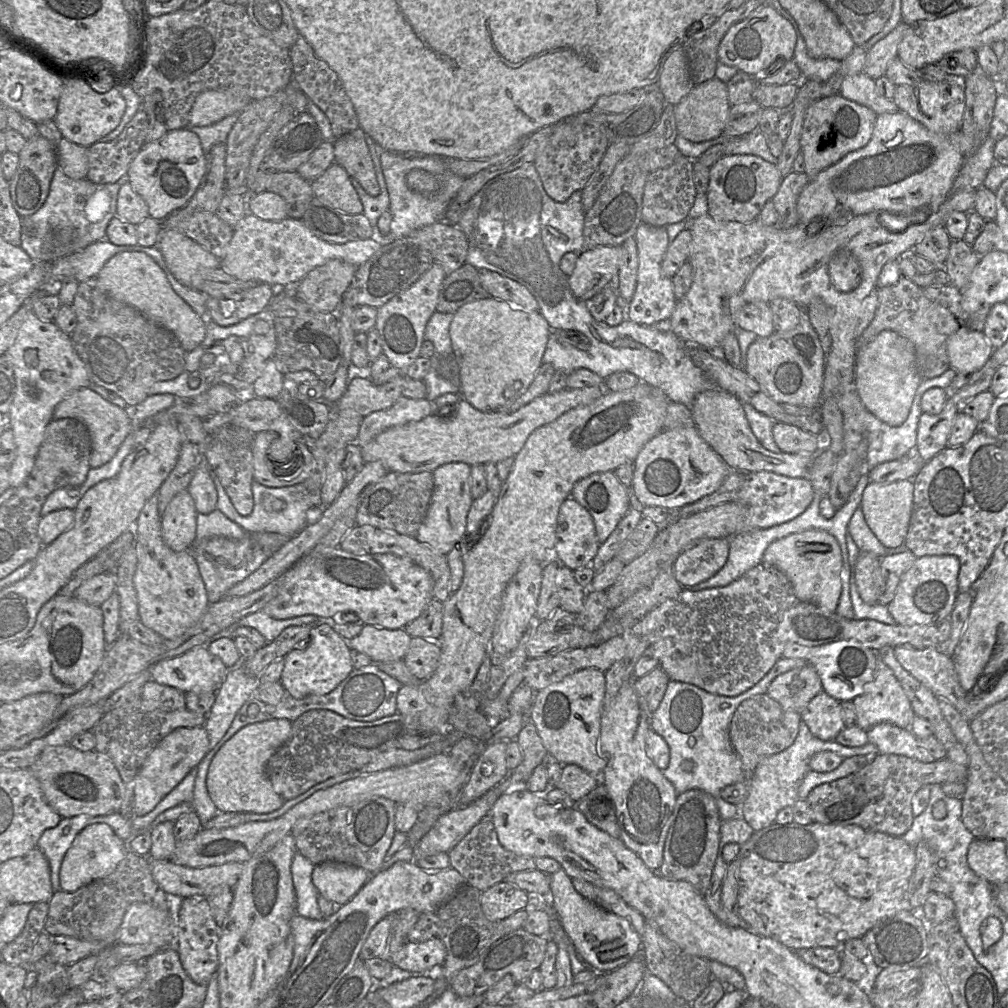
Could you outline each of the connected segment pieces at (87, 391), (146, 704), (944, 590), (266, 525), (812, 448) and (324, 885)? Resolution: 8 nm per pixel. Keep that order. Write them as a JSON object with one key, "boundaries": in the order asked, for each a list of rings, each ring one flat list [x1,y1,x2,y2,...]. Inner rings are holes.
{"boundaries":[[[89,387,79,388,67,395,55,408,53,419,76,418,82,421,91,436,90,467,97,468,109,462,132,431,125,409,105,400]],[[149,680,141,693,143,710,172,712,186,708,186,694,174,687]],[[954,555,917,557,912,566,901,576,893,600,887,605,897,624,938,625,949,619,958,591,959,559]],[[208,463,207,466,217,491,216,509,221,511,231,521,238,524,247,533,274,532,293,537,307,526,306,511,313,506,322,505,321,490,311,491,308,490,303,484,281,488,267,487,260,484,258,481,253,480,251,489,253,494,254,507,249,515,243,516,239,514,233,506,216,473,212,470],[267,494,284,501,286,503,285,508,280,511,267,511,262,504,262,498]],[[775,422,773,438,781,452,818,453,816,435,784,422]],[[324,862,314,866,312,883,327,900,346,904,365,885,371,873,351,864]]]}

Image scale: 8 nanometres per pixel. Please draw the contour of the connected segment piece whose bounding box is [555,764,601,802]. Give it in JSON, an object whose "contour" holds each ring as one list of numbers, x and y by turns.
{"contour":[[576,764,563,765,562,775,555,788,565,791,575,802,584,798,600,784,600,779]]}

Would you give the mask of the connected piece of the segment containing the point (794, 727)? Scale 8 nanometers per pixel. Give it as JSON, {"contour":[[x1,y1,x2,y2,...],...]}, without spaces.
{"contour":[[765,694,743,701,736,709,729,728,729,739,742,763,742,780,721,790,721,798,741,806,749,792,749,783,759,762,767,756,787,749,796,739,802,721,801,713,784,709,776,700]]}

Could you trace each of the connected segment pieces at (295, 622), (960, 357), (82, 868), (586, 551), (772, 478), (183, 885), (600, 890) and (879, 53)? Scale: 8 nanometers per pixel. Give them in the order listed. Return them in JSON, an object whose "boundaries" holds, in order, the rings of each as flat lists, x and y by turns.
{"boundaries":[[[259,610,252,614,249,614,238,621,239,626,251,627,256,629,263,637,265,638,267,643,271,643,274,641,283,630,290,626,299,626,299,625,316,625,320,621,325,621,328,618,321,619,315,615,302,615,289,619,275,619,269,616,264,610]],[[961,326,946,341,950,367,957,373,971,375,991,358,994,348,983,331]],[[103,823,85,827,75,838,66,852,60,867,60,886,65,892,79,888,111,874,129,851,127,842,115,834,113,829]],[[573,497,565,499,558,513,552,556,575,571,591,564,599,545,589,512]],[[758,471,746,473,743,485,737,493,737,499,733,502,739,502,747,507,746,531,748,531,752,529,769,528,797,517,810,505,814,494,812,484,807,478,788,477,770,471]],[[148,857,152,876,172,899,206,896,220,885,235,886,243,870,241,862,229,862,202,868,182,866,168,860]],[[572,878,572,883,576,891,584,898,629,921,632,928,642,938,646,924,645,918,636,909,629,906,615,891,578,878]],[[901,21,888,35,868,51,863,72,874,80,885,75,890,62,897,56,898,46,909,25]]]}

